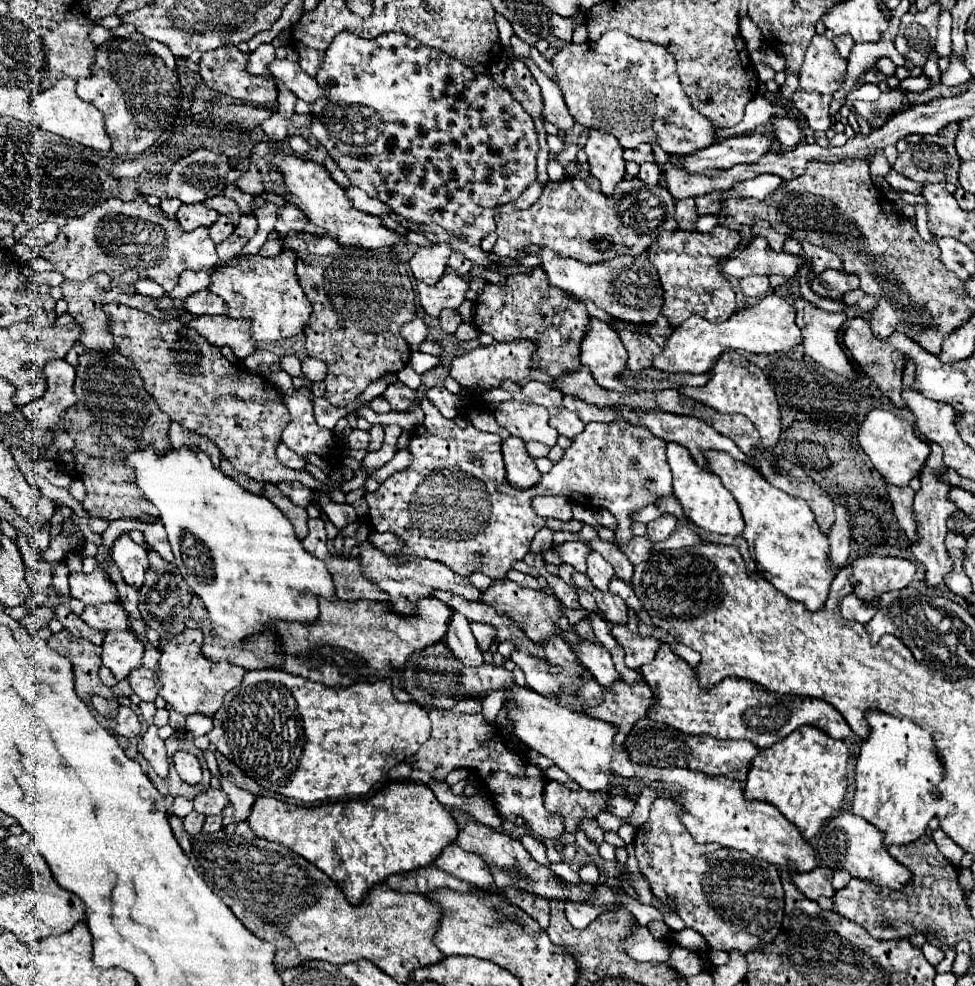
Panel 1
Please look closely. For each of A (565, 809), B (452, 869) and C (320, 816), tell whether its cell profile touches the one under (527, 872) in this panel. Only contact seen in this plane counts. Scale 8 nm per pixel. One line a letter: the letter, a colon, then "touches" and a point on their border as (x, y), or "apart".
A: apart
B: touches (477, 856)
C: touches (456, 835)

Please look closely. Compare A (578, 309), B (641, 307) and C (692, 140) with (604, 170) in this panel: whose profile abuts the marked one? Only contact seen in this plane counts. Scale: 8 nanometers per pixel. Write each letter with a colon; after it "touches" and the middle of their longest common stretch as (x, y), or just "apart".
A: apart
B: apart
C: touches (609, 134)

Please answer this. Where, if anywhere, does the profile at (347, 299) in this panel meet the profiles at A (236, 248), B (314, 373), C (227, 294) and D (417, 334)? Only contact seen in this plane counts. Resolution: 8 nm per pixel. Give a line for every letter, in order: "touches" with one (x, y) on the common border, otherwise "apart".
A: apart
B: touches (322, 361)
C: touches (301, 286)
D: touches (401, 333)

